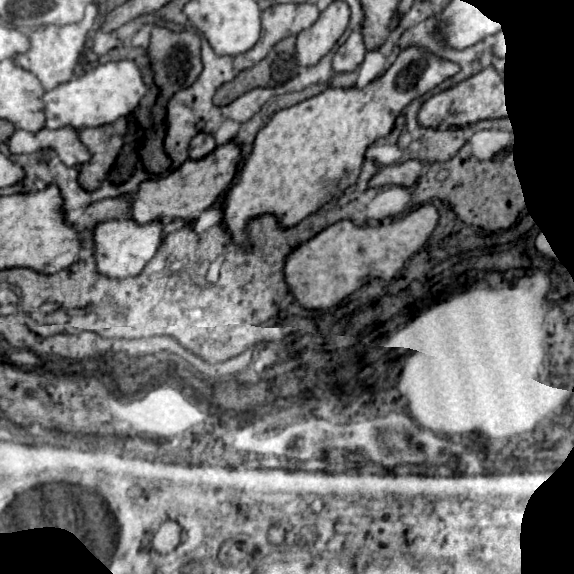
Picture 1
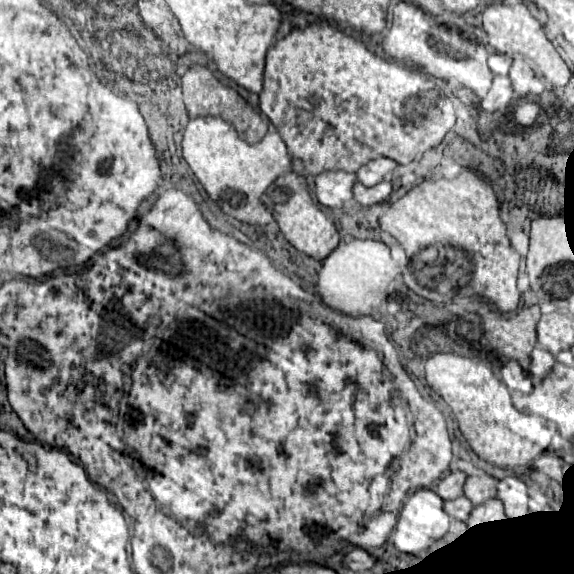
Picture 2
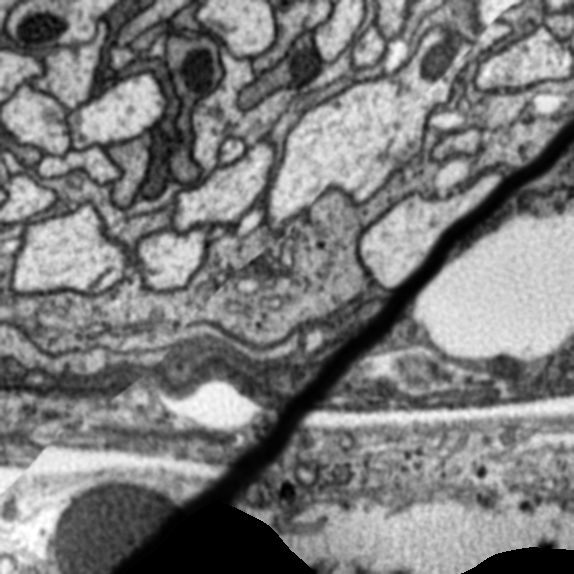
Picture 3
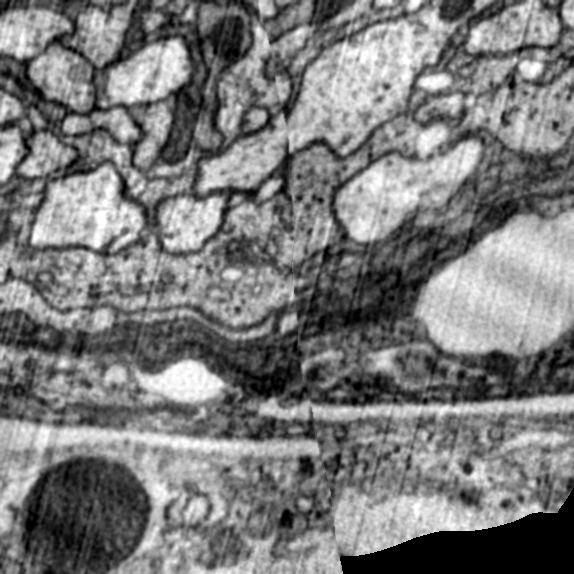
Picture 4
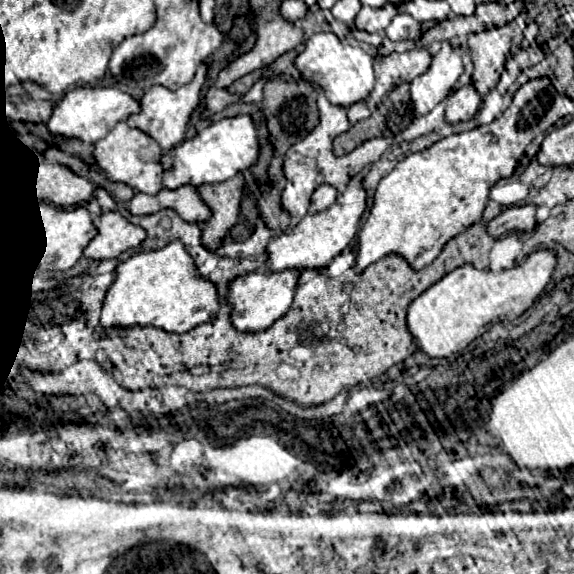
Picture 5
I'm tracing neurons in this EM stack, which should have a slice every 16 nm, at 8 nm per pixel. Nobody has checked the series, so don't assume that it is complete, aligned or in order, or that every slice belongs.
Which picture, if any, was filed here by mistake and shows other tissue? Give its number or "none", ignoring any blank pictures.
2

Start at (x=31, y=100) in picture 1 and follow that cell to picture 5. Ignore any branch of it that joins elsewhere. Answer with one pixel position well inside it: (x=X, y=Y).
(x=129, y=156)

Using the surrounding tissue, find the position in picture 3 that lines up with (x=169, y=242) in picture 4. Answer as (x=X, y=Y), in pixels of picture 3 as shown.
(x=155, y=279)

